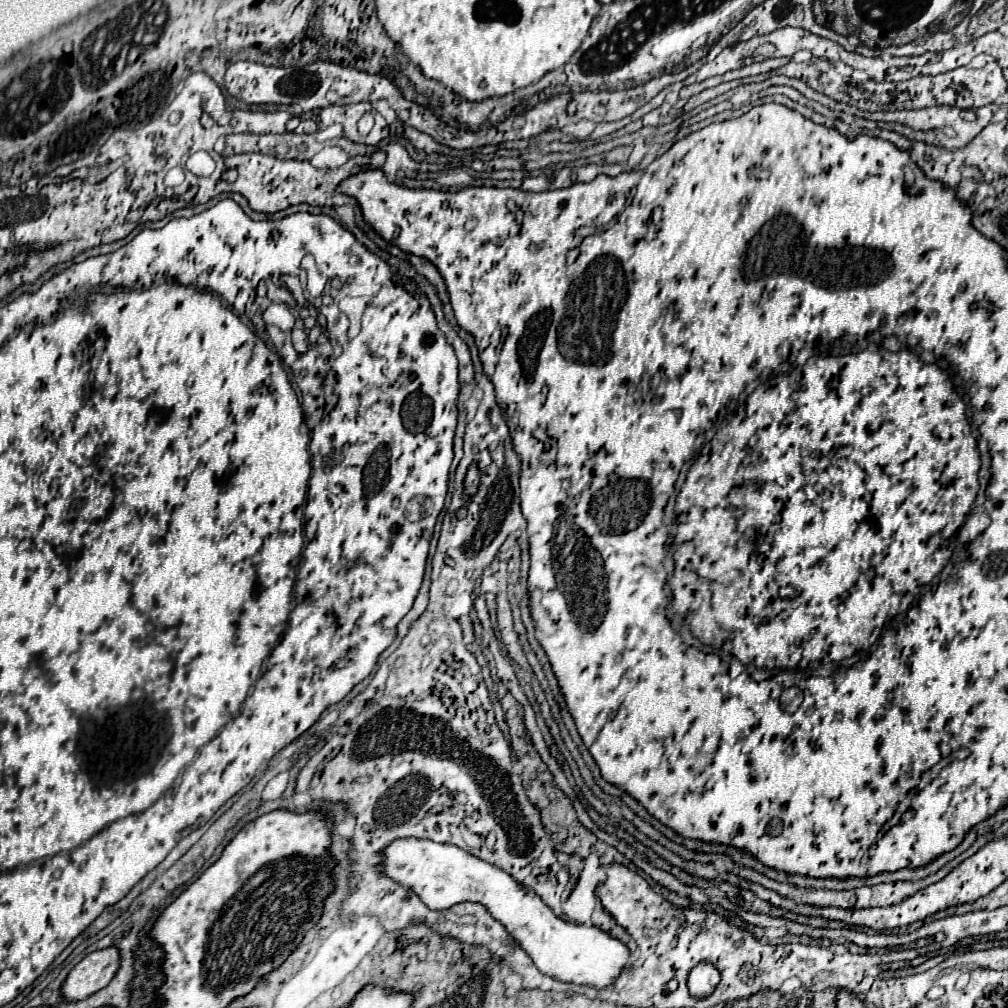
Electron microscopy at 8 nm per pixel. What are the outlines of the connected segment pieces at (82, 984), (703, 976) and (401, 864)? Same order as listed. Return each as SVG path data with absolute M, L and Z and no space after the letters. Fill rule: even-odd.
M106 947L102 951L86 955L68 973L66 981L62 983L62 995L66 997L66 1001L80 1001L94 995L96 991L100 991L110 983L118 965L120 957L116 947Z
M698 963L688 975L688 989L694 997L708 997L720 983L720 973L710 963Z
M398 839L388 845L384 855L384 873L394 881L414 889L430 909L450 909L452 905L464 901L486 907L488 913L498 919L522 945L536 967L554 979L578 985L608 987L628 967L630 951L622 941L612 939L598 927L570 923L556 917L554 911L532 889L516 883L504 869L486 863L456 845Z

